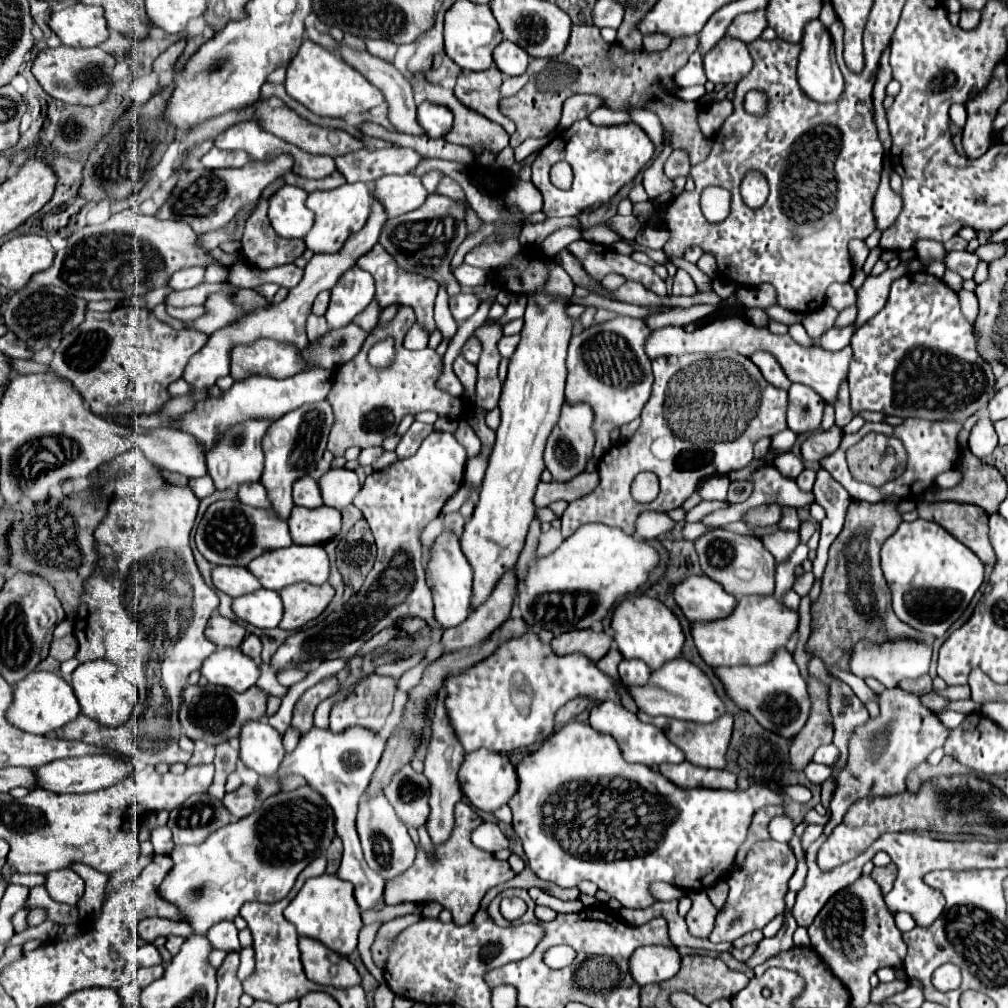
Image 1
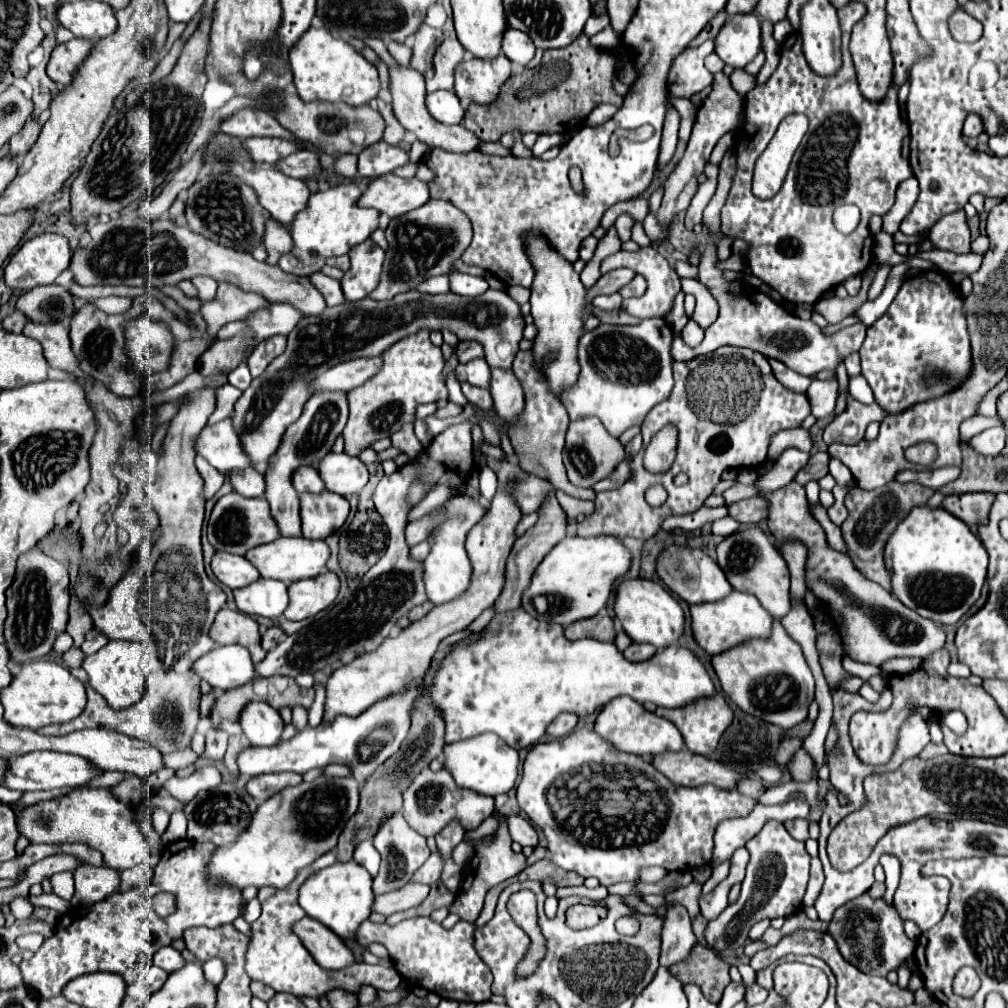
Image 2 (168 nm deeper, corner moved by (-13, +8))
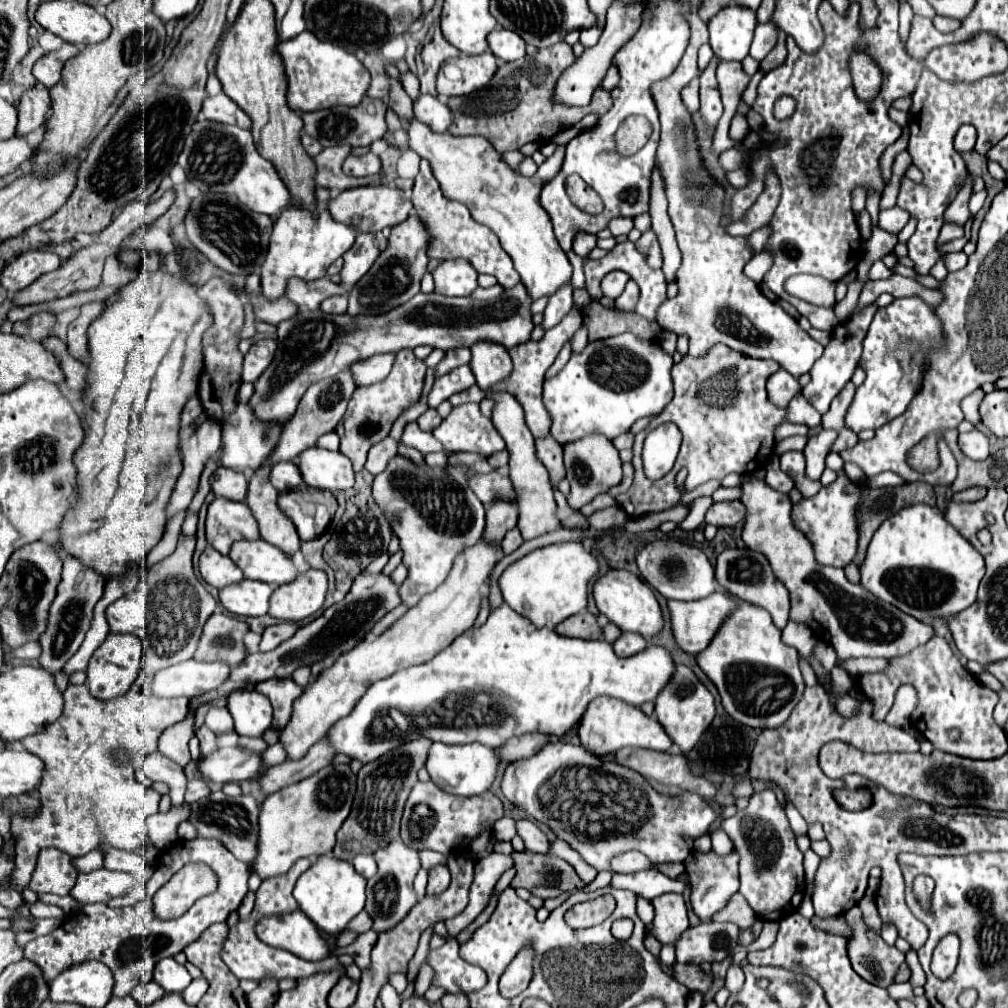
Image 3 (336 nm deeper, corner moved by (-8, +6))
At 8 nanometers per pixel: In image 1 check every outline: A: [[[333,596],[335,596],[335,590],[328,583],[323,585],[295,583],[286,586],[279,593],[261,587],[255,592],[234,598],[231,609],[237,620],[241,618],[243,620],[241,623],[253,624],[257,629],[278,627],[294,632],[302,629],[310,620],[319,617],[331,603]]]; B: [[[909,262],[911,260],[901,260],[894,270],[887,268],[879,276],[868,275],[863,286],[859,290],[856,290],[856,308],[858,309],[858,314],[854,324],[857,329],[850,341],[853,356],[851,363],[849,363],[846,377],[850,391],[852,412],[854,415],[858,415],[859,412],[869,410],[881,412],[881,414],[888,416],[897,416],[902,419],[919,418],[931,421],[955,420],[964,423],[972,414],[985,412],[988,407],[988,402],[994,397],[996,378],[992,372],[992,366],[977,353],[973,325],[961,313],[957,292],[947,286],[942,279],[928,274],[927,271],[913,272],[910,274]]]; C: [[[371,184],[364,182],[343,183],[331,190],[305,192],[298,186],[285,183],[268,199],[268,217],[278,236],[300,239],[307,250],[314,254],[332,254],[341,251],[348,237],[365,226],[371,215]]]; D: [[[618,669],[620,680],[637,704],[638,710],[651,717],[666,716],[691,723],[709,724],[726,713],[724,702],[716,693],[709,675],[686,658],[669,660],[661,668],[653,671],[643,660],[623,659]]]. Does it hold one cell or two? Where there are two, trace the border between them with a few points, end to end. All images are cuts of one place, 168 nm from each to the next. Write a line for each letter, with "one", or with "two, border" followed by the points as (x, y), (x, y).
A: two, border (279, 593), (278, 596), (281, 600), (283, 611), (278, 621), (278, 627)
B: two, border (908, 273), (898, 277), (891, 284), (886, 301), (880, 310), (857, 328)
C: two, border (308, 194), (304, 205), (313, 214), (313, 221), (302, 239)
D: two, border (651, 670), (645, 684), (625, 685)

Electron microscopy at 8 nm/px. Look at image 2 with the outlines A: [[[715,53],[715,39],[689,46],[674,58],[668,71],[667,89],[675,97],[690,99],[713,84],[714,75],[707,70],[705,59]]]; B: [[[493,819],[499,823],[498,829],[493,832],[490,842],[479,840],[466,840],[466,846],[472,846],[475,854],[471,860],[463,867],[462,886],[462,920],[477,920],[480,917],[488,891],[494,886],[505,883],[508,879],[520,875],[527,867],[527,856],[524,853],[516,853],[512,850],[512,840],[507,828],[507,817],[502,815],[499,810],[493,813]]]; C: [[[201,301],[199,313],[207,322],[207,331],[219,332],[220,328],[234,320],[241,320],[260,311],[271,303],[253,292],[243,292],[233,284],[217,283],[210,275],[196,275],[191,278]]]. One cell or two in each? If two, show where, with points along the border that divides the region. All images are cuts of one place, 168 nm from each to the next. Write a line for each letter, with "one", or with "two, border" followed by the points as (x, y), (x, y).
A: one
B: one
C: two, border (218, 283), (213, 298), (200, 300)

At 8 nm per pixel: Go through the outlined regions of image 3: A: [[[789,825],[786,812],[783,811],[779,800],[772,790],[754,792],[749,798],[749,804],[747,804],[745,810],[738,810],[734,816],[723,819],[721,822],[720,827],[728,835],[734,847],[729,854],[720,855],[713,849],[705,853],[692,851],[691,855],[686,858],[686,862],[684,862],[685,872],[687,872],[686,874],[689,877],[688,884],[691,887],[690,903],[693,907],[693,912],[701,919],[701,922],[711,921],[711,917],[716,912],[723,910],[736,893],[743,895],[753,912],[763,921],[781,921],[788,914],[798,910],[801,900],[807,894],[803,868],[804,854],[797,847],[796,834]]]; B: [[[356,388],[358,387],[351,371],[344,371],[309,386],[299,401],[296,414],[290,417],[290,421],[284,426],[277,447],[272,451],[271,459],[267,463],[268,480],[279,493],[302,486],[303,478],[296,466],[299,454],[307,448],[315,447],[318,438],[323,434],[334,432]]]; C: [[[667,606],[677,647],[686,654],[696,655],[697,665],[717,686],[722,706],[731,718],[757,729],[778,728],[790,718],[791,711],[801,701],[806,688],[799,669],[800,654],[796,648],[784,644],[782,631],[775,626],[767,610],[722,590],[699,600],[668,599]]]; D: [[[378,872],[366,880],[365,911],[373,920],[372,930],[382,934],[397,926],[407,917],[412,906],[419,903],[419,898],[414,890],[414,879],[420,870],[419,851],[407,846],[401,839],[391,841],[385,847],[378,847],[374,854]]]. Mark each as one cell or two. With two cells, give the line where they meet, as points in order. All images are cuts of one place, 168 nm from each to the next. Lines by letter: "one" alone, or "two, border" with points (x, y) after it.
A: two, border (734, 848), (739, 857), (737, 867), (739, 892)
B: two, border (295, 463), (286, 460), (275, 461), (267, 465)
C: two, border (726, 595), (732, 599), (735, 607), (717, 629), (709, 644), (696, 655)
D: one

